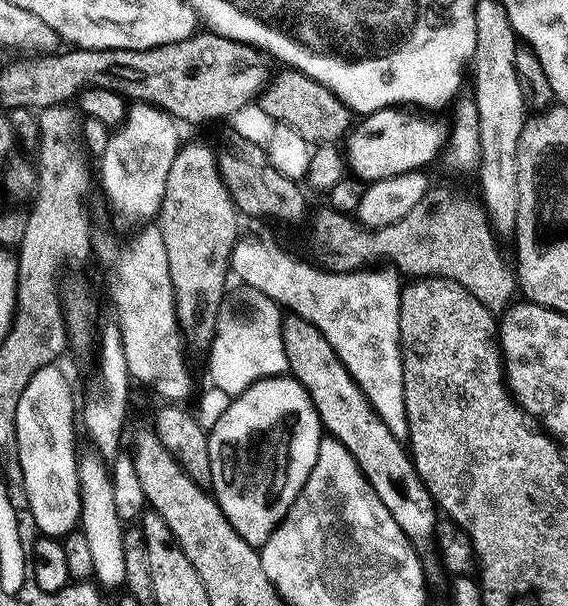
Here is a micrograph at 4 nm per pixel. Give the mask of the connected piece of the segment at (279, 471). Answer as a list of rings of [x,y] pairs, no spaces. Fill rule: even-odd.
[[[292,377],[266,378],[254,383],[218,415],[209,437],[213,460],[213,497],[229,524],[233,524],[237,536],[250,546],[262,548],[271,539],[271,533],[287,519],[287,513],[301,496],[309,476],[313,476],[313,468],[317,468],[317,456],[325,440],[325,429],[318,410],[305,387]]]

